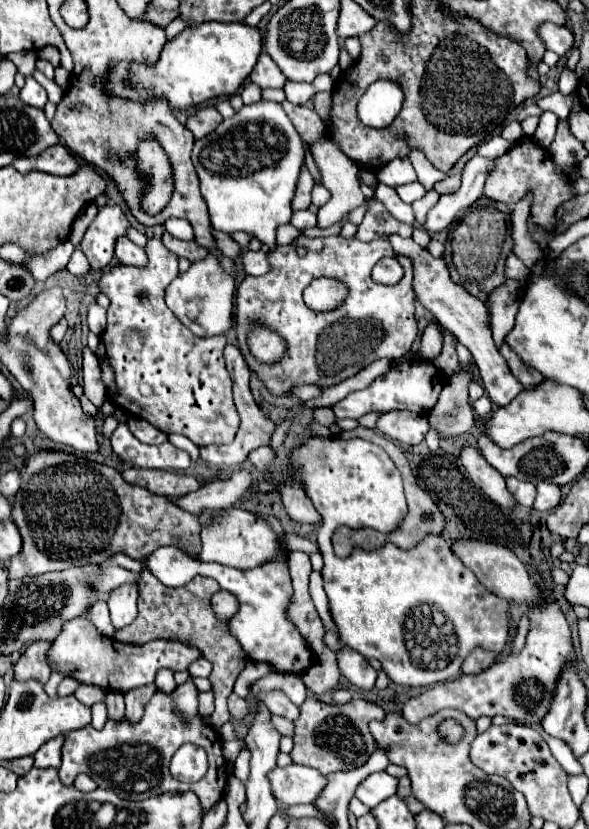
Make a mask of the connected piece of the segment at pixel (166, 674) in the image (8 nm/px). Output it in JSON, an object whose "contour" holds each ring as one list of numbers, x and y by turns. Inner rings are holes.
{"contour":[[160,669,158,675,156,675,156,687,160,691,164,691,166,695,170,695,174,691,174,685,176,685,174,683,174,673,168,671,168,669]]}

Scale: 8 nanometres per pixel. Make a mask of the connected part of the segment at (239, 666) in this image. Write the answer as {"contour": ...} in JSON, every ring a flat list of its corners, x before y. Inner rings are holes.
{"contour":[[142,571,137,586,140,587,140,597,137,601,138,617,128,627,116,631,114,639,134,645,148,643,154,639,172,639,196,647,202,653,202,657,206,657,212,663,212,671,214,671,212,693,216,705,212,713,212,729,220,731,220,727,226,721,230,721,226,699,232,693,236,677,244,671,244,665,248,661,238,639,228,631,228,621,220,621,210,605,210,599,216,591,220,591,220,585,214,579,196,577,186,587,170,589,164,587,150,571]]}

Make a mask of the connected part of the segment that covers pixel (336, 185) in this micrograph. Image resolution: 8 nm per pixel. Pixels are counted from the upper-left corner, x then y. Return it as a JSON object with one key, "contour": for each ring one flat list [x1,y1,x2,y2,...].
{"contour":[[320,137,314,145,310,145,310,151,312,151,312,157,314,157,316,167,320,169,324,187,332,193,330,201,324,207,320,207,320,211,318,211,318,227,320,229,326,229,326,227,330,227,334,223,340,223,350,211,354,211,360,205,364,205,364,199,366,197,362,195,360,183,356,179,356,173,358,173,356,163,352,163,332,141,328,141,326,137]]}

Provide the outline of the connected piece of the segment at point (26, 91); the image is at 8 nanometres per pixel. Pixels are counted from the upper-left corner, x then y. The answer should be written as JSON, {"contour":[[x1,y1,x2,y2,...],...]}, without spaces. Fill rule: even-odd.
{"contour":[[28,77,26,85,20,89,20,101,24,101,26,105,42,109,46,105,48,97,46,97,46,91,34,81,34,77]]}

